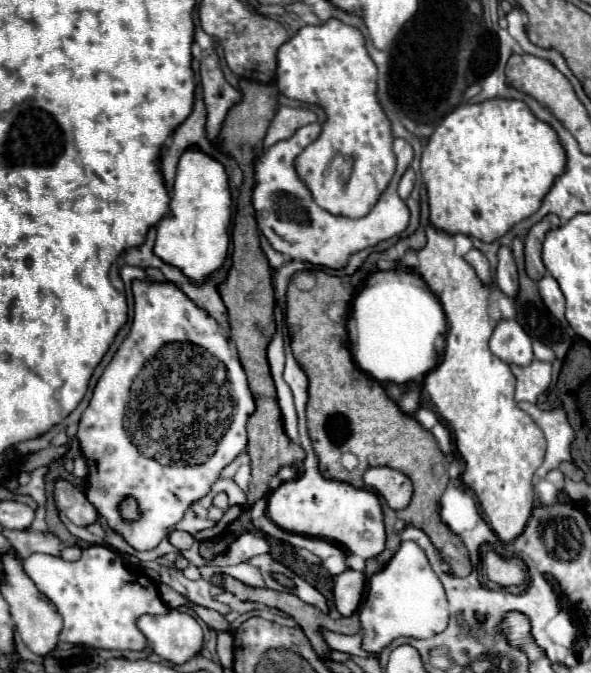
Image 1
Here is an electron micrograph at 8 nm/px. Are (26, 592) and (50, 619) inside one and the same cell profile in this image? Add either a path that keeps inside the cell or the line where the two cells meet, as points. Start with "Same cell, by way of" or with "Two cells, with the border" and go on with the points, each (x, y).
Same cell, by way of (34, 608)

